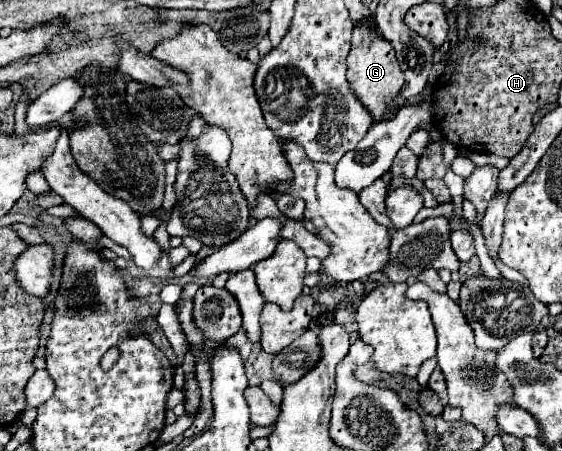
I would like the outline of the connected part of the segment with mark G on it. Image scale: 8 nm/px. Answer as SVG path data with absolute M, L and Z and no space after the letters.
M362 19L354 25L352 47L350 47L346 65L348 65L348 81L352 85L352 91L360 97L364 107L372 113L374 121L378 121L394 105L392 97L400 93L404 85L404 73L400 71L392 43L382 37L382 33L378 31L372 19Z

